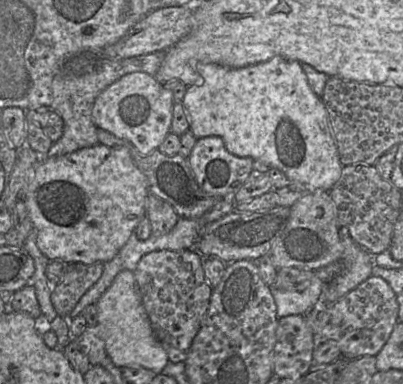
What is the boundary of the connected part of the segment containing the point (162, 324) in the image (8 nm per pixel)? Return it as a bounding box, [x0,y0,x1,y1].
[133,249,213,363]

